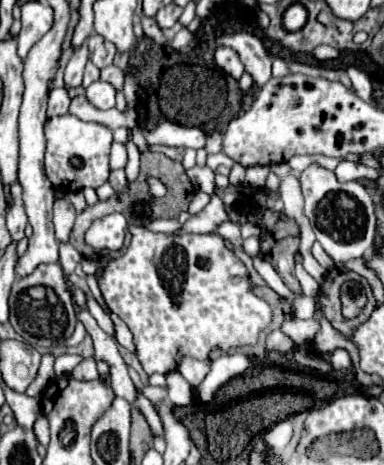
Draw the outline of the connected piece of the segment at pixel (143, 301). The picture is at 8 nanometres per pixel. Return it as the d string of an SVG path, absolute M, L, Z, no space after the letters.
M138 226L130 228L132 242L128 250L108 264L100 278L100 290L108 308L120 316L134 336L136 358L146 374L168 374L178 368L184 356L206 360L212 350L254 346L258 336L272 320L270 306L252 292L248 268L226 246L220 234L156 234Z

